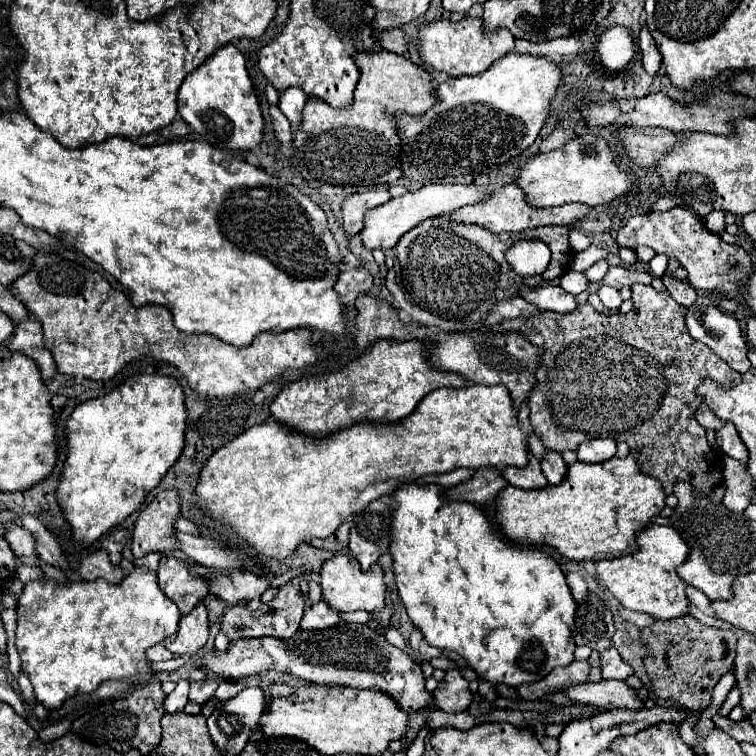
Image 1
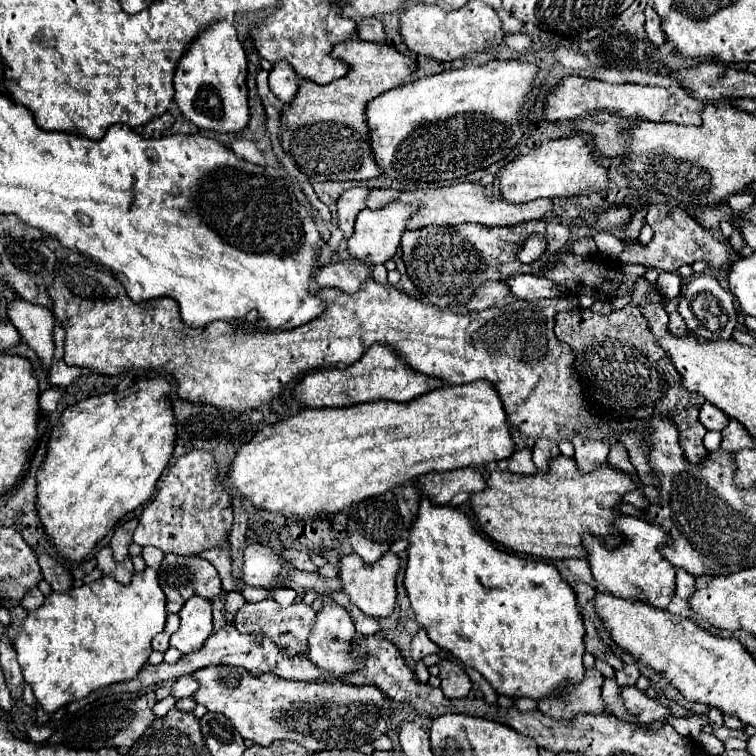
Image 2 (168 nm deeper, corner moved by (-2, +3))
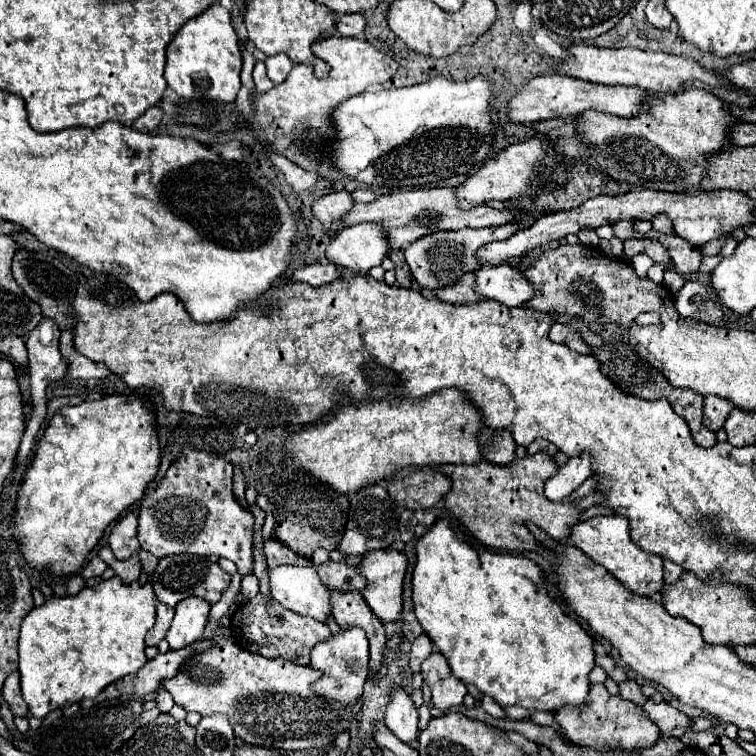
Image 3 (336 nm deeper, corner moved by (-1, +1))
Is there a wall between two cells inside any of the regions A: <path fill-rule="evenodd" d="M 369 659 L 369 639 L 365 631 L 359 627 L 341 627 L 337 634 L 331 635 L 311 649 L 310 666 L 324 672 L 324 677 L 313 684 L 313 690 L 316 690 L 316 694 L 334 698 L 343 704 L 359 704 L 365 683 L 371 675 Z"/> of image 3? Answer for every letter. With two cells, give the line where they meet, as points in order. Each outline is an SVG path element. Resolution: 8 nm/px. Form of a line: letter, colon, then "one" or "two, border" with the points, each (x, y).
A: one

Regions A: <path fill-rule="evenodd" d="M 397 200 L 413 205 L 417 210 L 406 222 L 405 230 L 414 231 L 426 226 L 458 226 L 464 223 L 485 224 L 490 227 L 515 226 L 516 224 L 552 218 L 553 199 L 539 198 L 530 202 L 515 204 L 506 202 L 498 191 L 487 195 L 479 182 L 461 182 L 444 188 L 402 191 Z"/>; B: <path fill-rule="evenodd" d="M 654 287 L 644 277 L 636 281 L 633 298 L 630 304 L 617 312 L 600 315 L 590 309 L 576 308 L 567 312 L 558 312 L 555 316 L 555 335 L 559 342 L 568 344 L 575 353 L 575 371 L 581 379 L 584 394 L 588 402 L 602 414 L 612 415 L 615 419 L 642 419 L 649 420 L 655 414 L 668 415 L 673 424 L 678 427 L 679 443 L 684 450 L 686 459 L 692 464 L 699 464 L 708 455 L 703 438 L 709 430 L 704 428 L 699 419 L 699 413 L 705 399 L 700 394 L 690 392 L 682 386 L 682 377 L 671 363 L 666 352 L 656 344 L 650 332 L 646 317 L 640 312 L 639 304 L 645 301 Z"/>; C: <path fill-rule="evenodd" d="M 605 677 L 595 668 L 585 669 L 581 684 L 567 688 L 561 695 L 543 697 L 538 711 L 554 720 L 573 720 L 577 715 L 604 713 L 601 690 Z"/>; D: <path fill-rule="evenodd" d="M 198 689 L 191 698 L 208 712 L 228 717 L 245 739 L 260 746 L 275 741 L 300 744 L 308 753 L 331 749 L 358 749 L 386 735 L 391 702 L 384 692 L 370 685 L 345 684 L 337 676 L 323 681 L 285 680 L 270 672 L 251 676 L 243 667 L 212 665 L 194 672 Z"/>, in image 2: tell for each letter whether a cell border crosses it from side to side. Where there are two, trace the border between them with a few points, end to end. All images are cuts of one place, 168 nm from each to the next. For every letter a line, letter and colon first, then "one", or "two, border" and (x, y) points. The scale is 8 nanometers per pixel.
A: one
B: one
C: one
D: one

